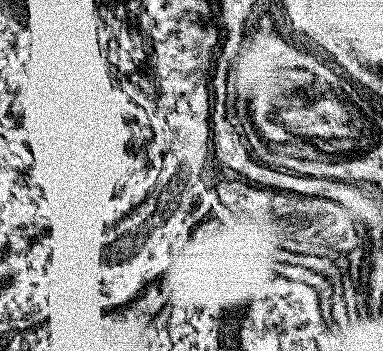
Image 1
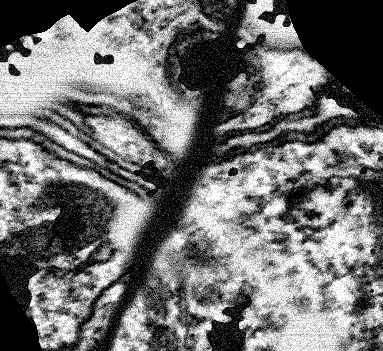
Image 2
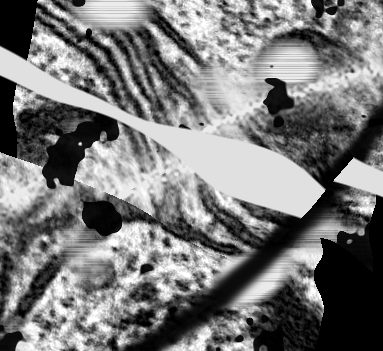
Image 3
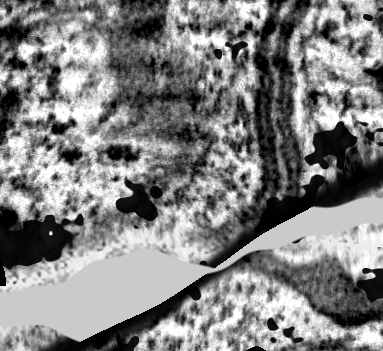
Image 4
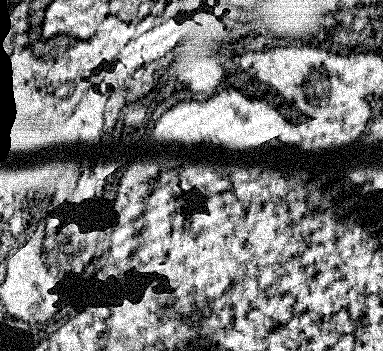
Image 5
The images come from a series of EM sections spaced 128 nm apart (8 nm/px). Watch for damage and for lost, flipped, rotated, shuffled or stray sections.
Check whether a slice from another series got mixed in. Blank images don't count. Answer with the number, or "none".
5

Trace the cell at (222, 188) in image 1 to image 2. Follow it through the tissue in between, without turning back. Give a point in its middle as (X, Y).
(137, 153)

